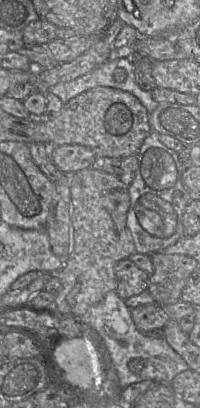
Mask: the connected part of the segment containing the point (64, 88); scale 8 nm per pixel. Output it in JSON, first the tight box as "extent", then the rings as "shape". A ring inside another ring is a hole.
{"extent":[48,55,158,114],"shape":[[[115,55],[76,79],[52,86],[48,92],[59,97],[62,103],[66,103],[95,87],[112,87],[129,92],[144,105],[149,114],[158,104],[151,91],[141,89],[136,83],[132,62],[126,55]]]}

